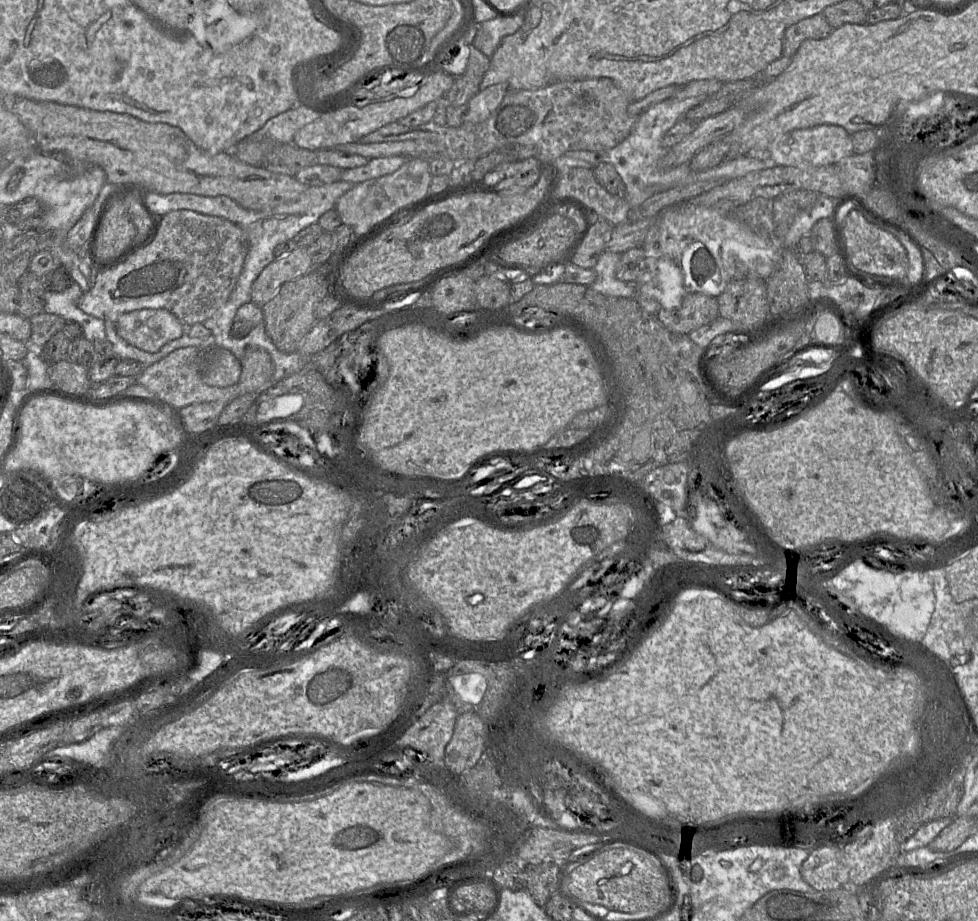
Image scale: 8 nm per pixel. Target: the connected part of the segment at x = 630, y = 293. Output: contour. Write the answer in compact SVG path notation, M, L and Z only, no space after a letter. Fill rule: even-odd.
M604 251L593 267L596 279L590 286L593 290L604 295L637 298L638 283L622 281L617 278L617 267L620 259L620 253Z

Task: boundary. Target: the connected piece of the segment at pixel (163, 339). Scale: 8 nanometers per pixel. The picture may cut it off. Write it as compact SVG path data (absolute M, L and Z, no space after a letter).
M140 309L124 313L117 320L120 337L143 351L158 352L168 342L186 333L186 327L166 309Z

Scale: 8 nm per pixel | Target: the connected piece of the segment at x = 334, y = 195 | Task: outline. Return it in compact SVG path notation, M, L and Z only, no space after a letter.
M339 180L323 186L309 186L296 201L280 204L273 209L263 211L246 209L230 197L224 195L203 196L191 193L160 194L156 192L144 192L143 196L139 197L144 208L157 217L164 216L175 210L193 210L201 214L225 218L245 232L248 240L248 253L238 281L227 302L210 318L202 322L202 324L212 332L216 347L229 350L239 360L243 357L248 346L259 346L267 351L274 363L271 384L275 384L302 370L309 363L311 357L305 357L299 351L291 353L280 351L268 336L264 323L258 324L244 338L233 337L231 335L231 325L237 310L241 305L251 301L252 285L262 270L275 259L275 247L280 243L293 239L294 236L309 225L317 223L321 215L334 209L338 199L352 189L354 185L354 183Z

